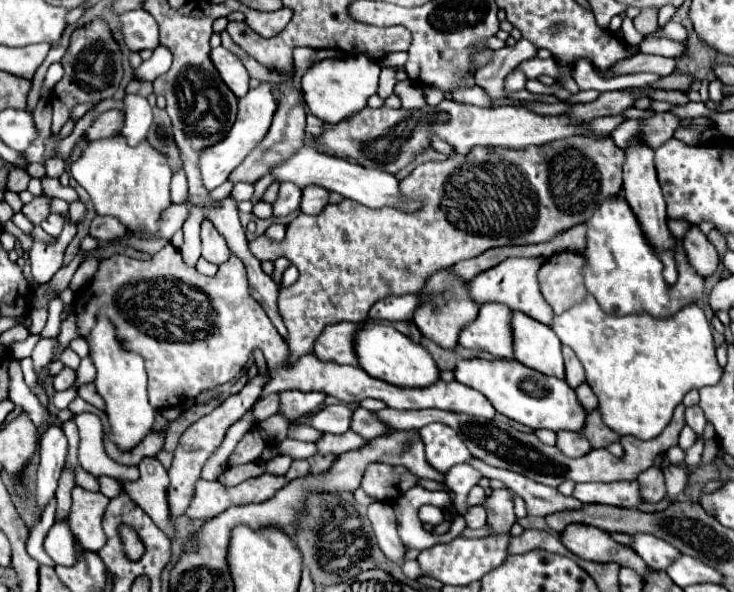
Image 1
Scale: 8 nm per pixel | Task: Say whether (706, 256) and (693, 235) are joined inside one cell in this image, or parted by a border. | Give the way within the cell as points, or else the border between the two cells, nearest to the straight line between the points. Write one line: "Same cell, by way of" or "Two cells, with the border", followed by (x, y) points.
Same cell, by way of (704, 253)

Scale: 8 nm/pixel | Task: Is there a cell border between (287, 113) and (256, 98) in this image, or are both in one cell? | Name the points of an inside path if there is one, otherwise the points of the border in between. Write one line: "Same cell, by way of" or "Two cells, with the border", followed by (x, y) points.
Two cells, with the border (230, 174), (266, 137), (279, 108), (279, 96), (276, 93), (275, 85)

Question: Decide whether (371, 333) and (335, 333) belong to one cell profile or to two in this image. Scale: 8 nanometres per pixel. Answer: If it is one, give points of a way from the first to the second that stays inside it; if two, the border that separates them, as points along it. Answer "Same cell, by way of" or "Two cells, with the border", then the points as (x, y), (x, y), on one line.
Two cells, with the border (359, 325), (357, 334), (354, 336), (353, 341), (354, 350), (356, 353), (356, 358), (359, 366)

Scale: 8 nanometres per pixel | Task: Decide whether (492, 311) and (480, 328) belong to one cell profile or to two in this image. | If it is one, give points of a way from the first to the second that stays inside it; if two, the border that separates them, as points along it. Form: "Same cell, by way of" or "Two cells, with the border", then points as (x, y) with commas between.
Same cell, by way of (488, 320)

